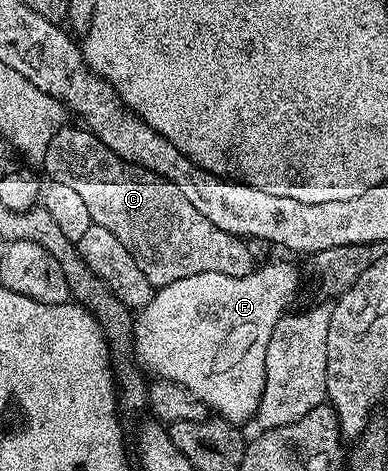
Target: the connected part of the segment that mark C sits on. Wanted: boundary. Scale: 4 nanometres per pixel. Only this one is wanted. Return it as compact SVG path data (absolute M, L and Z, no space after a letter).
M63 127L52 135L48 143L48 151L44 155L41 168L46 169L45 176L50 181L64 183L68 187L73 187L88 206L88 215L93 224L100 227L108 227L124 247L128 247L128 255L136 259L140 271L144 271L144 276L148 283L156 287L176 283L176 279L188 279L188 275L204 275L208 271L216 271L216 275L232 275L233 277L243 277L248 275L256 267L254 253L249 249L247 242L241 237L234 237L228 231L220 231L184 195L180 192L180 187L152 171L148 171L139 165L128 163L120 159L100 139L94 136L89 129L77 127L69 129Z

